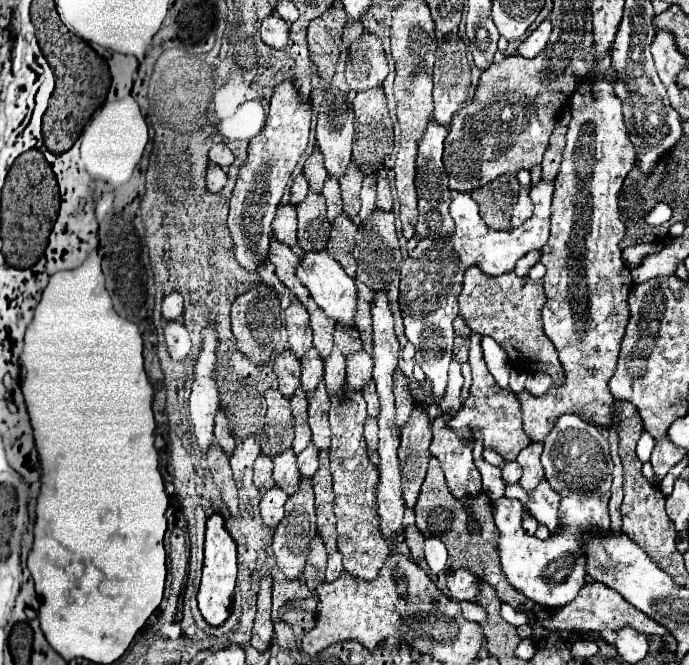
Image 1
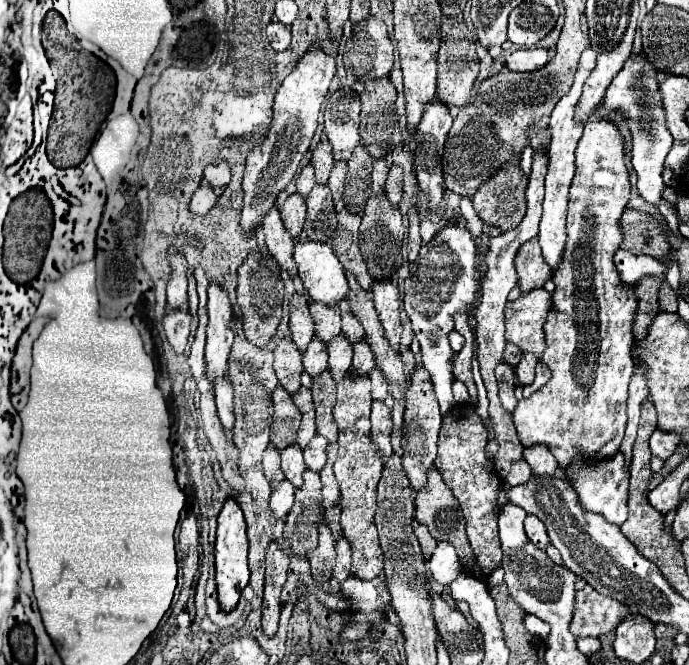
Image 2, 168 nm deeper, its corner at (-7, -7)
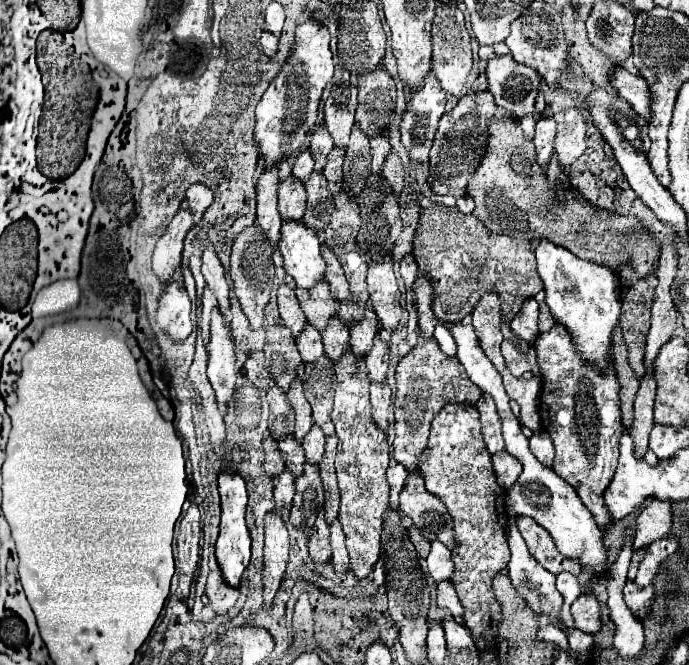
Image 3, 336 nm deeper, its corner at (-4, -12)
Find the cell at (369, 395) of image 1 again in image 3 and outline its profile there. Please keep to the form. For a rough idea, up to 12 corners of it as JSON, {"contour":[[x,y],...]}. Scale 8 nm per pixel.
{"contour":[[375,336],[373,350],[365,356],[371,382],[385,380],[389,346]]}

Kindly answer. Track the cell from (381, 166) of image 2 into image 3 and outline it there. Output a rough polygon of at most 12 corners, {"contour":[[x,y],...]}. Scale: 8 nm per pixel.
{"contour":[[387,138],[371,140],[373,174],[381,174],[391,146]]}

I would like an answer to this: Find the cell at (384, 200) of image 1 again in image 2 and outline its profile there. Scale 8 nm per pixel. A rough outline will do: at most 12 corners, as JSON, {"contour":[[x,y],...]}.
{"contour":[[392,165],[386,193],[392,205],[402,199],[404,171]]}

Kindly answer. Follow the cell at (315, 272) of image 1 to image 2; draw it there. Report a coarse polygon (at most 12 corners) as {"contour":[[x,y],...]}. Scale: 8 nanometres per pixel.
{"contour":[[298,239],[298,277],[314,301],[336,305],[348,281],[330,245]]}

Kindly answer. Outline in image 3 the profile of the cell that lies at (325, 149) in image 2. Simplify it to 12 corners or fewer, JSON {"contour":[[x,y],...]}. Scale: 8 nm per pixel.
{"contour":[[319,126],[311,136],[311,154],[315,172],[325,168],[333,150],[327,128]]}

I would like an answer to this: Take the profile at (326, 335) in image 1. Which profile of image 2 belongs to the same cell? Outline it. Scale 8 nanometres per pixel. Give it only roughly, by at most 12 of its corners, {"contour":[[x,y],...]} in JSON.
{"contour":[[308,301],[316,335],[328,343],[340,333],[340,307]]}

